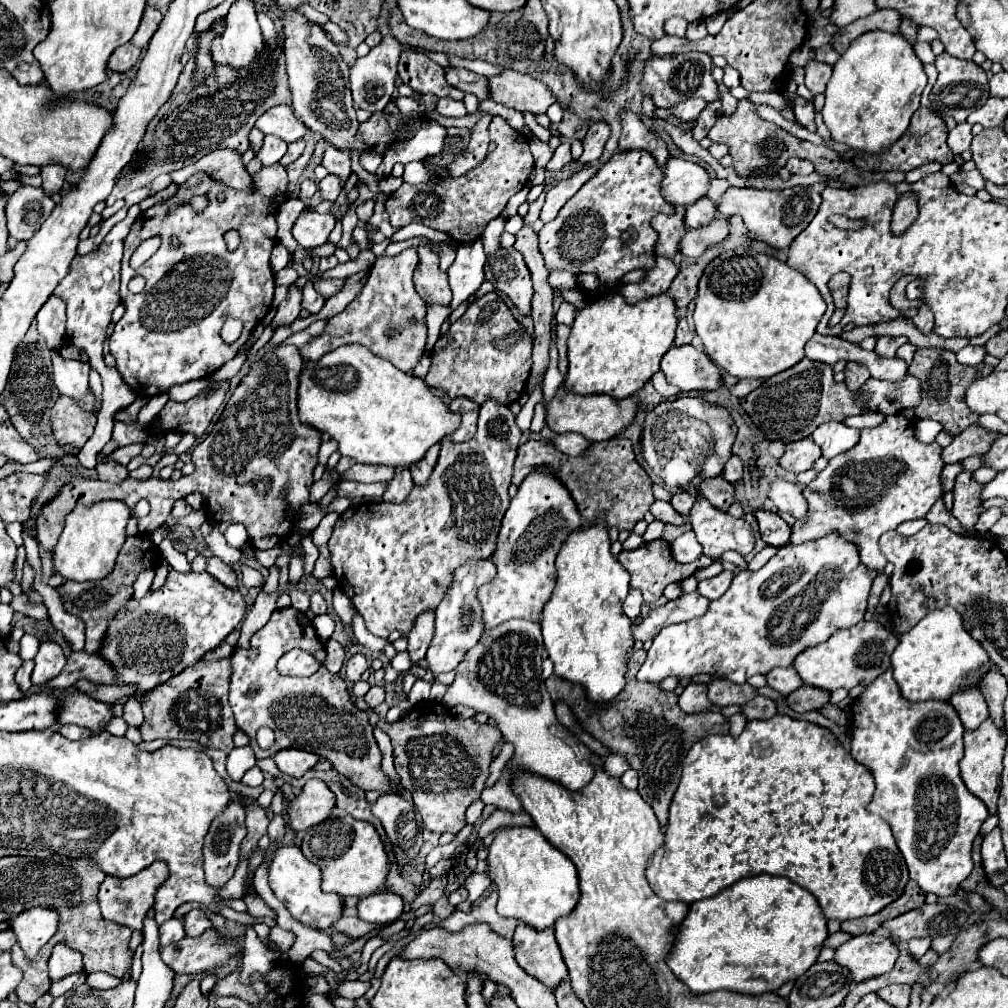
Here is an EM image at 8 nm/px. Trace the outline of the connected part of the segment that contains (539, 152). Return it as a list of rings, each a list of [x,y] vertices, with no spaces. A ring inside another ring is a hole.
[[[531,136],[529,146],[531,146],[531,154],[533,154],[533,158],[535,158],[535,164],[541,166],[541,168],[545,168],[545,164],[547,164],[547,162],[551,160],[551,156],[553,156],[553,148],[551,148],[549,144],[541,142],[537,136]]]

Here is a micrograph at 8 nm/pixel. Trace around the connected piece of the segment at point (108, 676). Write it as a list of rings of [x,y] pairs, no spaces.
[[[85,650],[81,652],[71,652],[71,656],[67,658],[65,670],[61,670],[61,674],[57,674],[57,678],[53,678],[53,682],[47,682],[45,686],[49,688],[69,688],[73,686],[75,680],[79,678],[87,678],[91,682],[99,682],[99,684],[113,684],[115,682],[115,672],[113,668],[99,658],[97,654],[89,654]]]

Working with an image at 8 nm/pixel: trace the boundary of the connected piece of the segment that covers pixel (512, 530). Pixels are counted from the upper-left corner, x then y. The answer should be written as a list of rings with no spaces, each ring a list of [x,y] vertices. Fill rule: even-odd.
[[[533,470],[521,482],[517,496],[505,512],[497,550],[491,558],[497,566],[497,576],[479,588],[485,630],[511,618],[539,620],[555,588],[555,556],[567,534],[577,530],[577,526],[581,526],[581,516],[569,490],[557,482],[553,470]]]

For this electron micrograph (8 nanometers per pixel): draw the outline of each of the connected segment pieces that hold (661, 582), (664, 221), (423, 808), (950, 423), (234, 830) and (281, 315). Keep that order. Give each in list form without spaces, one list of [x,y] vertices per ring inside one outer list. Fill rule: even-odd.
[[[665,540],[645,542],[641,548],[631,550],[631,552],[623,550],[617,558],[619,558],[619,562],[627,568],[627,572],[631,574],[631,588],[641,590],[643,600],[649,602],[649,604],[655,602],[655,600],[659,600],[659,598],[663,596],[663,590],[665,590],[667,584],[671,584],[671,582],[681,582],[681,580],[685,580],[687,576],[695,574],[699,568],[705,568],[705,566],[709,566],[709,564],[713,562],[713,558],[701,554],[701,556],[699,556],[697,560],[693,560],[691,564],[679,564],[679,562],[673,560],[673,556],[671,556],[671,546],[669,546],[669,542],[665,542]]]
[[[677,208],[675,214],[667,216],[667,214],[657,214],[651,224],[655,228],[655,232],[659,234],[657,244],[655,244],[655,254],[663,256],[663,258],[675,258],[675,254],[679,252],[679,240],[685,234],[685,226],[683,226],[683,214],[685,208]]]
[[[419,704],[397,722],[379,720],[377,726],[391,738],[395,770],[401,786],[411,792],[413,802],[431,832],[459,832],[465,826],[465,810],[485,788],[489,776],[491,752],[501,732],[495,726],[479,724],[475,718],[455,718],[441,704]],[[429,720],[445,724],[445,734],[423,734],[421,726]]]
[[[917,348],[913,362],[909,364],[909,370],[907,370],[909,376],[919,378],[919,382],[921,382],[921,402],[913,408],[915,416],[921,420],[923,418],[937,420],[943,426],[943,430],[947,430],[953,436],[961,434],[969,424],[979,420],[979,414],[973,414],[969,410],[969,406],[965,404],[967,386],[973,380],[987,376],[991,372],[993,372],[993,366],[987,366],[985,362],[981,362],[977,366],[963,366],[955,360],[953,352],[943,350],[943,348]]]
[[[231,798],[227,810],[223,810],[221,816],[217,816],[211,822],[209,832],[205,836],[203,856],[205,856],[205,880],[209,886],[213,888],[225,886],[225,882],[233,876],[239,864],[239,852],[245,834],[247,834],[245,810],[241,802]]]
[[[291,284],[287,298],[277,306],[277,314],[275,314],[273,324],[275,326],[291,324],[299,316],[299,312],[301,312],[301,298],[303,298],[303,294],[297,288],[297,284]]]

